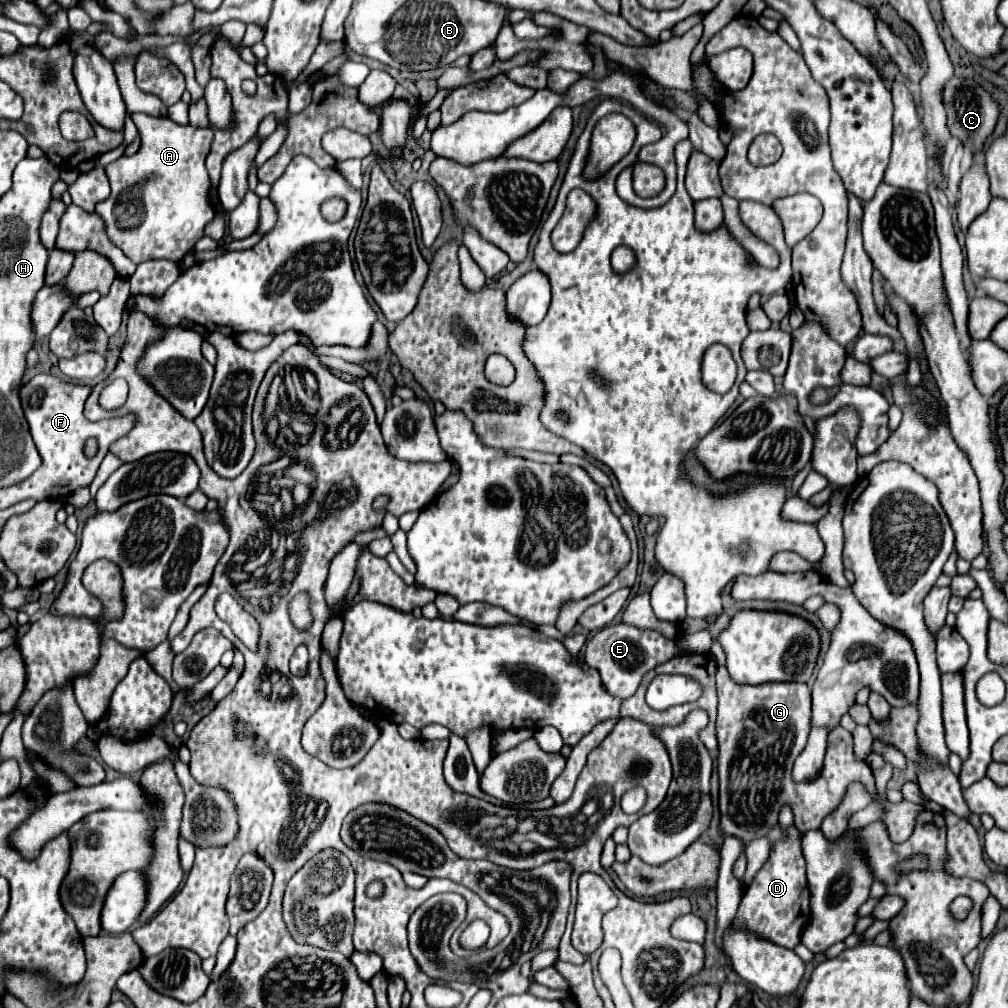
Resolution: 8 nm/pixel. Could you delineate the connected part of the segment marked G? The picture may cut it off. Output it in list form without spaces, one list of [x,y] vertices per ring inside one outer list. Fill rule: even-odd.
[[[713,658],[713,660],[717,660],[717,674],[715,674],[715,678],[717,678],[717,696],[719,696],[719,716],[717,716],[717,742],[719,742],[717,774],[719,774],[719,812],[721,812],[719,830],[721,830],[723,836],[735,836],[735,838],[739,838],[741,844],[743,844],[741,854],[739,854],[737,862],[733,864],[733,874],[735,874],[737,878],[741,878],[741,876],[745,874],[745,862],[747,862],[747,860],[745,860],[745,848],[747,848],[747,844],[749,844],[751,840],[755,840],[755,838],[761,838],[761,836],[767,836],[767,834],[769,834],[769,828],[773,828],[773,826],[779,822],[779,812],[781,812],[783,806],[789,806],[789,808],[793,810],[793,814],[795,814],[795,826],[797,826],[797,830],[803,834],[803,832],[807,832],[807,830],[817,830],[817,828],[821,826],[823,818],[829,816],[833,810],[837,810],[837,806],[841,804],[841,800],[843,800],[843,796],[845,796],[845,792],[847,792],[847,786],[849,786],[851,782],[861,782],[861,784],[865,786],[865,790],[867,790],[873,798],[877,798],[877,790],[875,790],[875,780],[873,780],[871,768],[869,768],[865,762],[855,760],[855,756],[851,754],[851,752],[853,752],[853,738],[851,738],[851,734],[849,734],[847,730],[843,730],[841,726],[833,728],[833,732],[831,732],[831,740],[829,740],[829,764],[827,764],[827,770],[825,770],[825,778],[817,778],[817,780],[801,782],[801,784],[793,782],[793,778],[791,778],[793,762],[795,762],[797,754],[805,748],[805,740],[807,740],[809,730],[811,730],[811,692],[809,692],[809,686],[807,686],[807,684],[799,684],[799,682],[769,682],[769,684],[759,684],[759,686],[737,686],[735,682],[731,682],[731,678],[729,678],[729,674],[727,674],[727,670],[725,670],[725,664],[719,662],[721,658]]]

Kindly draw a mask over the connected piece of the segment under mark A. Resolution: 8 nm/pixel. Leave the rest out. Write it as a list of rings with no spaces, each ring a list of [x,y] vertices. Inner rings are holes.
[[[133,114],[133,120],[141,134],[141,148],[135,156],[123,156],[105,168],[111,182],[111,196],[97,204],[95,214],[101,216],[103,224],[107,226],[109,240],[119,246],[135,264],[159,258],[179,262],[203,236],[205,224],[215,218],[209,196],[209,174],[205,170],[205,158],[213,142],[213,130],[195,128],[191,124],[179,126],[171,118],[157,118],[149,114]]]

